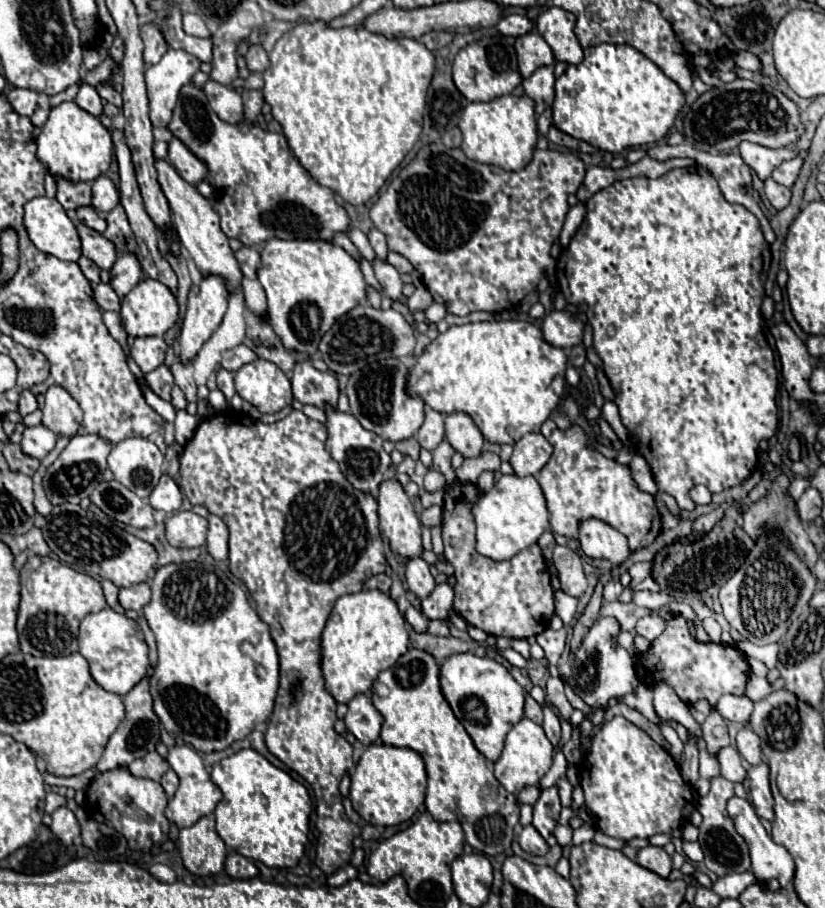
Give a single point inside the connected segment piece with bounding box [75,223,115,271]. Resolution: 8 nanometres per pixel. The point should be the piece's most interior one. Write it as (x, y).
(95, 246)

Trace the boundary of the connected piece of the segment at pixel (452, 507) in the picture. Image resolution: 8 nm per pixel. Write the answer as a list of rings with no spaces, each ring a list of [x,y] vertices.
[[[455,483],[447,487],[443,505],[443,543],[445,559],[455,567],[457,585],[453,609],[473,627],[483,629],[489,635],[503,635],[513,639],[529,639],[549,627],[555,613],[553,589],[549,583],[549,571],[541,549],[533,543],[509,561],[495,563],[475,551],[475,521],[471,505],[481,497],[477,485]]]

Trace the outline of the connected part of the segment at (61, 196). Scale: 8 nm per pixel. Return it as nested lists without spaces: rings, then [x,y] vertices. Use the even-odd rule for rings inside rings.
[[[65,179],[57,181],[57,201],[65,209],[79,209],[91,205],[91,183],[71,183]]]

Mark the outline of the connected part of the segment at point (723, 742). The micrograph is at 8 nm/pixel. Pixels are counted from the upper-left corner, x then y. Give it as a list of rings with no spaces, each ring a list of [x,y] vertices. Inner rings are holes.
[[[715,709],[701,723],[701,731],[703,731],[703,739],[707,743],[707,753],[711,757],[717,757],[717,753],[731,743],[729,731],[727,731],[727,723]]]

